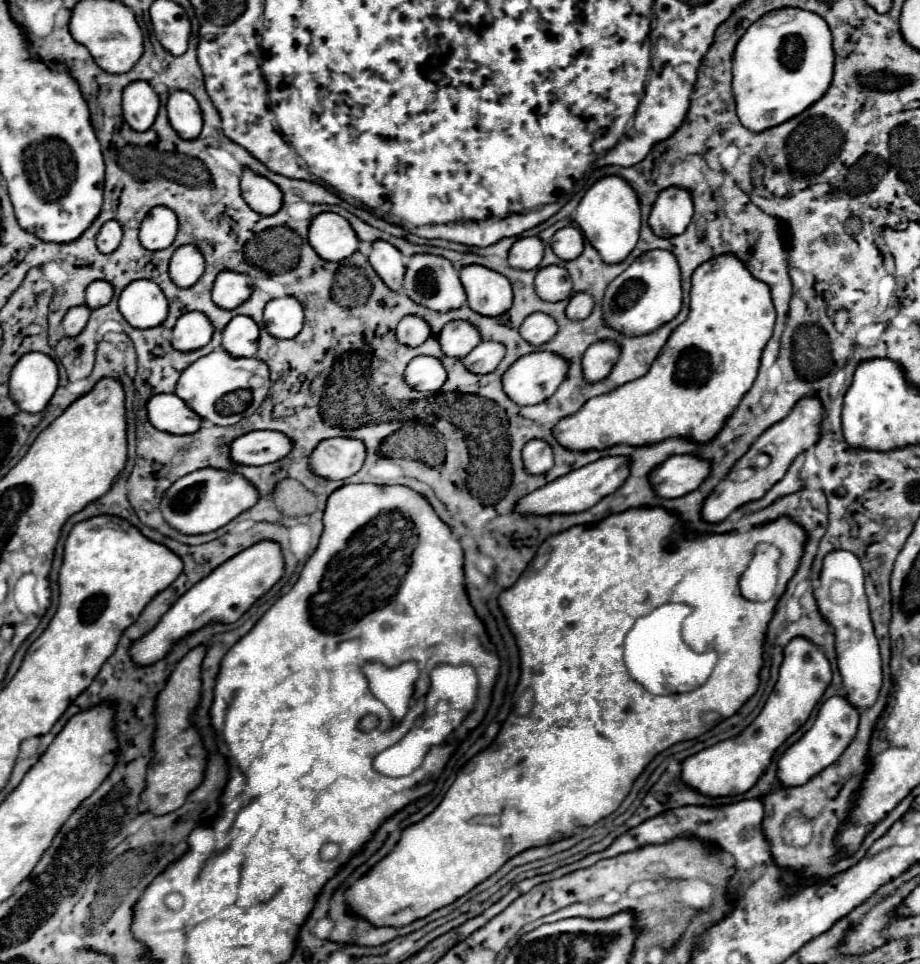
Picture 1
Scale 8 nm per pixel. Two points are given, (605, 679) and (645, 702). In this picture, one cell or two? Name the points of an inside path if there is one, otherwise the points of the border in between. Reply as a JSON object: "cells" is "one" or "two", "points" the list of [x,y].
{"cells":"one","points":[[644,703]]}

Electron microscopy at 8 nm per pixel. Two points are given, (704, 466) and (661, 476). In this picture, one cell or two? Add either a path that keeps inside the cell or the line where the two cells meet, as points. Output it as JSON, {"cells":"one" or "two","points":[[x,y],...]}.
{"cells":"one","points":[[682,473]]}

